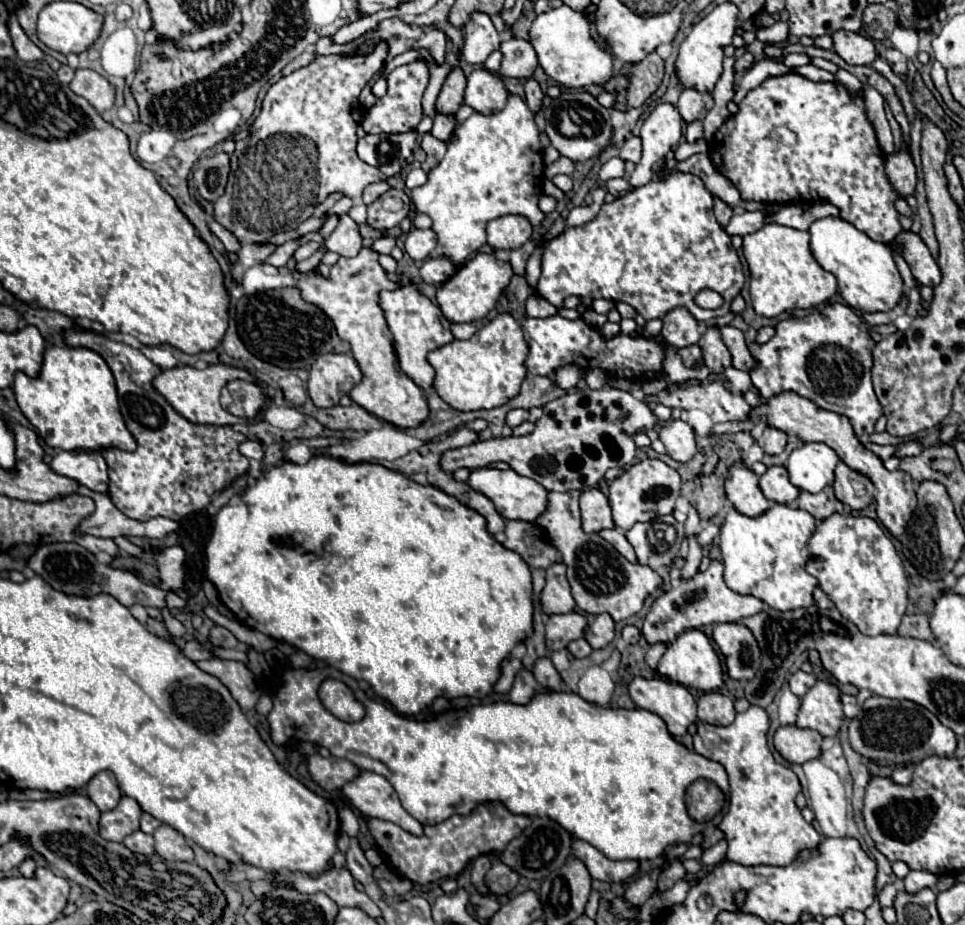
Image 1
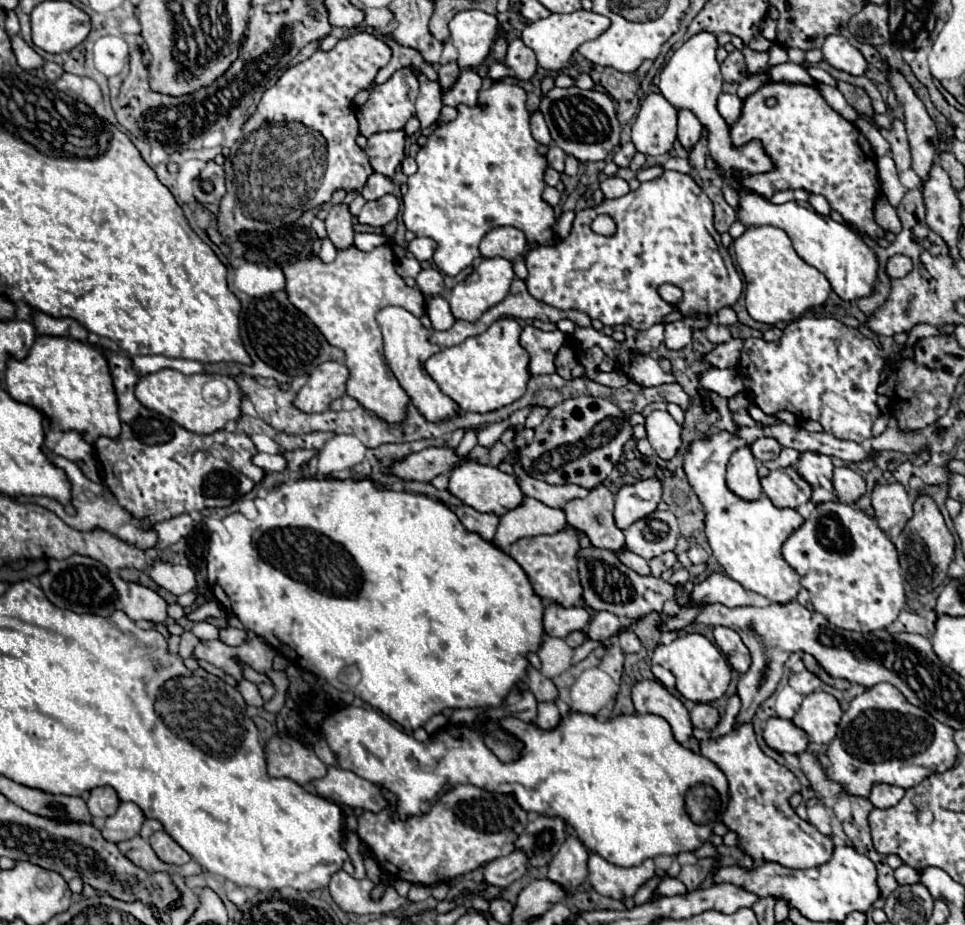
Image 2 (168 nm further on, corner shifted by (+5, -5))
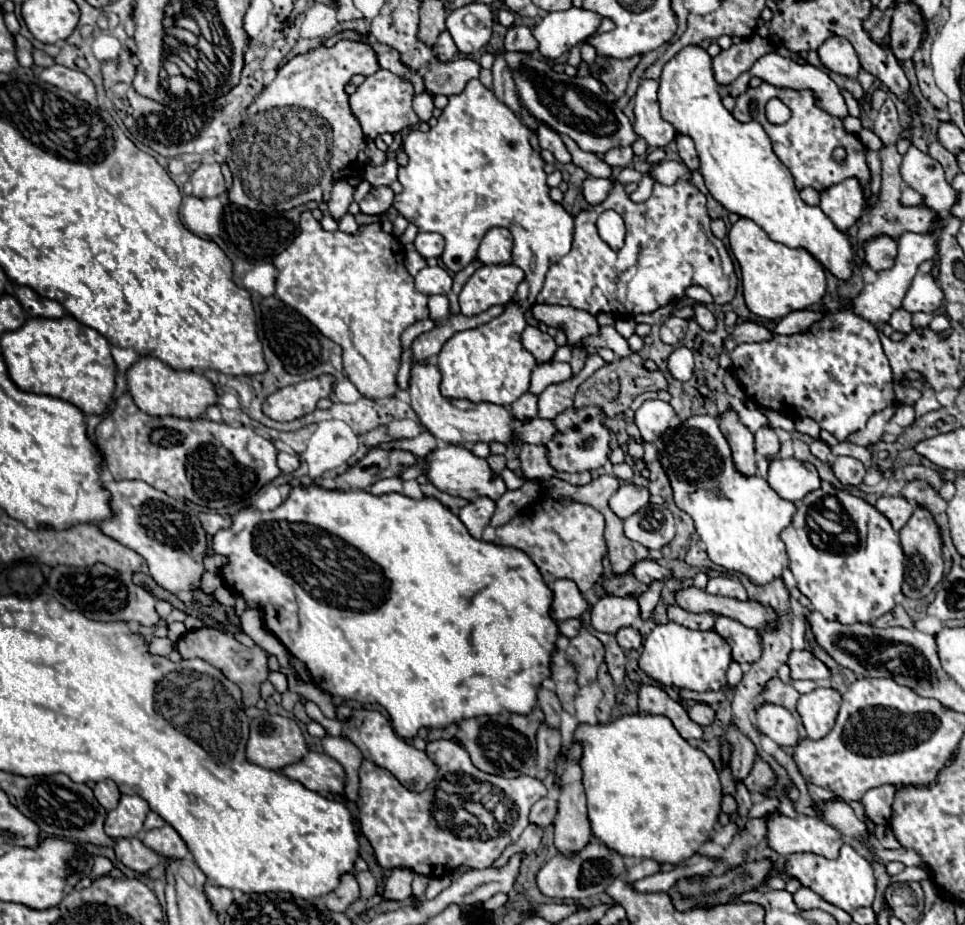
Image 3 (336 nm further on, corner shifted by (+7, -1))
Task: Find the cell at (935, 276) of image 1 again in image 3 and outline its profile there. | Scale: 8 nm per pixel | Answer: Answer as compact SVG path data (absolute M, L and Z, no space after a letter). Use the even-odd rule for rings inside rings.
M877 235L865 241L865 263L873 271L893 267L895 255L897 255L897 241L889 235Z

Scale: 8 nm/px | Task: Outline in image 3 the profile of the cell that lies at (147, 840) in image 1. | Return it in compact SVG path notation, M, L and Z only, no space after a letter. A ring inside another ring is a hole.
M137 837L119 839L115 845L115 855L125 867L137 873L145 873L161 861L161 857L155 855L155 851L151 851L149 847L145 847Z

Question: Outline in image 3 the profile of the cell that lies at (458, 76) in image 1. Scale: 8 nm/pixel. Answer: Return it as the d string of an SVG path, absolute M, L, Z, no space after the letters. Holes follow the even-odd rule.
M443 31L439 37L437 37L437 43L435 43L435 49L437 49L437 59L439 61L451 61L457 53L457 47L455 47L455 41L451 39L451 35L447 31Z

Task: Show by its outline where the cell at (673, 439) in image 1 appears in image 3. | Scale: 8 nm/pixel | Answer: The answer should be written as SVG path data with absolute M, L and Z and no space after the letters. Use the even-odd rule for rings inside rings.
M653 399L653 401L645 401L637 411L635 411L635 425L641 431L641 437L647 443L655 443L659 439L659 435L663 435L663 431L671 425L671 419L675 417L675 411L669 403Z

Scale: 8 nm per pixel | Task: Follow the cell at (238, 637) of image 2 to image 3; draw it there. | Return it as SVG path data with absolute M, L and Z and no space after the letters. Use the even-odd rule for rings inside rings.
M249 607L249 609L245 609L243 613L241 613L241 627L243 627L243 631L255 641L255 643L259 643L259 645L265 645L265 649L269 651L269 653L273 653L273 651L283 651L283 647L279 647L281 643L273 637L273 635L269 635L269 633L265 633L265 629L263 629L263 611L259 609L259 607Z

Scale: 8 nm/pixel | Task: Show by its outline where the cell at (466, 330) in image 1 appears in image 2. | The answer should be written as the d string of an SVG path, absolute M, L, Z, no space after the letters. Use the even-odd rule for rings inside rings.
M433 297L427 303L427 315L431 319L431 327L437 331L447 331L453 327L455 319L449 311L449 303L443 297Z

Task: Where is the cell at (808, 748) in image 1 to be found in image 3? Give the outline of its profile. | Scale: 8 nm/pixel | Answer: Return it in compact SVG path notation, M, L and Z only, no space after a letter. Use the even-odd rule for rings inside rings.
M763 703L757 711L757 729L777 745L795 745L799 741L795 717L781 705Z

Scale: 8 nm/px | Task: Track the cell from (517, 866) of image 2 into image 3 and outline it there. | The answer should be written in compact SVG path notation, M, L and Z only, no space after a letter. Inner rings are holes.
M529 823L529 825L525 827L523 835L519 837L519 841L517 841L515 845L507 847L507 851L505 851L505 853L495 861L495 867L501 867L503 863L507 863L507 859L509 859L515 851L523 851L525 855L529 855L533 849L539 847L541 837L543 837L543 829L541 829L539 825L535 825L535 823Z

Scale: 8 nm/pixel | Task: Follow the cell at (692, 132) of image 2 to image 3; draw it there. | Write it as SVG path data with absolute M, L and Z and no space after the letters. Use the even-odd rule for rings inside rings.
M677 135L677 145L679 145L679 155L681 155L683 163L689 167L689 171L697 171L699 169L699 157L695 151L695 143L685 135Z

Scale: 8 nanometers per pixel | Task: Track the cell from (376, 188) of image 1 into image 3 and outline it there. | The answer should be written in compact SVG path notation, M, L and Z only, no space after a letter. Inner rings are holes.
M389 157L389 159L387 159L383 165L379 165L379 167L367 165L363 177L365 177L365 181L369 181L373 187L391 185L393 181L397 181L397 169L399 169L397 161L395 161L393 157Z

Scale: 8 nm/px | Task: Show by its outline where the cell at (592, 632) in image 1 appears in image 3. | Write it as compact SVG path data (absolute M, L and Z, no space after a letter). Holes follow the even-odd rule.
M635 595L601 597L591 609L591 627L603 633L617 633L621 627L631 627L641 617Z

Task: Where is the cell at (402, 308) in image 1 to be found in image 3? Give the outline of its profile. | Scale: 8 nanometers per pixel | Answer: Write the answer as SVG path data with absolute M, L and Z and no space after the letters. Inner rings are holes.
M433 363L427 367L411 367L411 407L417 413L419 421L425 429L437 439L447 445L473 445L473 443L493 443L499 441L503 445L545 445L555 435L555 423L551 419L533 417L533 419L517 419L507 407L495 403L471 403L463 399L447 399L439 391L439 369Z

